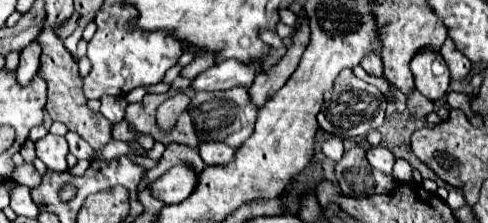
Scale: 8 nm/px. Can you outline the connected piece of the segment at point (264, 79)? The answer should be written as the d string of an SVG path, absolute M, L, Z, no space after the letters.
M305 20L305 22L301 22L297 32L293 34L291 46L287 48L285 56L277 64L273 64L267 72L257 74L253 86L249 88L253 104L257 104L261 108L267 102L267 98L271 94L275 94L291 78L291 74L295 72L307 44L309 44L309 22Z

